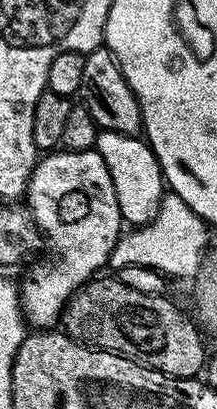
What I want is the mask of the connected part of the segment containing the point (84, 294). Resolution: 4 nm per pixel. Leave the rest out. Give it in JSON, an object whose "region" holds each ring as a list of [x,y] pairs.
{"region":[[[96,277],[80,286],[72,294],[61,315],[61,326],[75,342],[84,346],[93,346],[97,350],[111,350],[115,354],[124,354],[135,362],[141,363],[148,371],[154,372],[163,360],[169,360],[169,340],[163,326],[163,299],[161,299],[161,316],[153,322],[153,328],[143,324],[143,297],[145,292],[136,292],[119,282],[118,277]]]}

